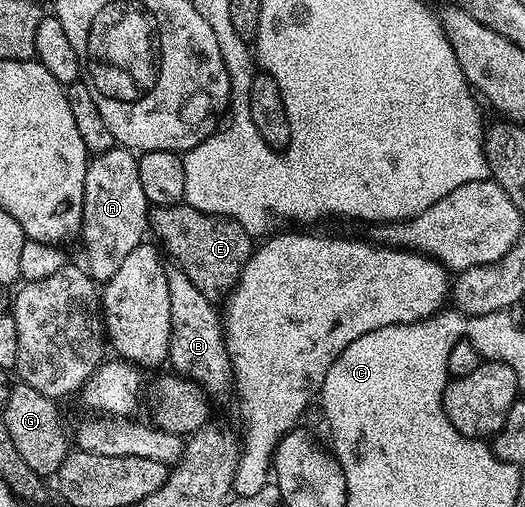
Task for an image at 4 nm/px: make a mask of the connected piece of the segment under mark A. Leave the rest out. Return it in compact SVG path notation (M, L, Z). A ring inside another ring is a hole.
M115 145L86 164L80 266L94 282L105 285L123 264L124 257L144 243L145 235L148 235L148 204L140 185L135 152Z

